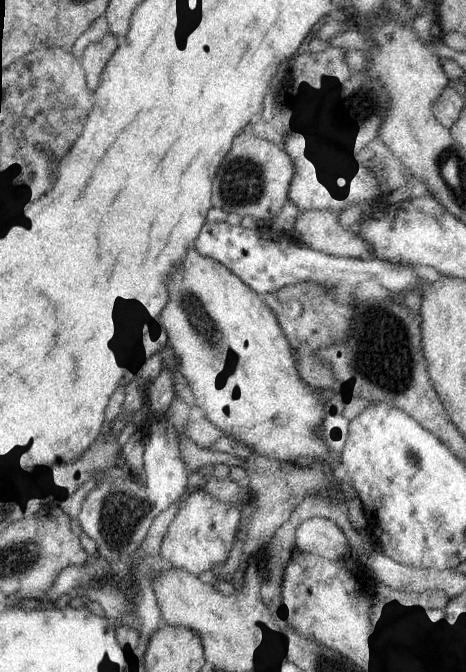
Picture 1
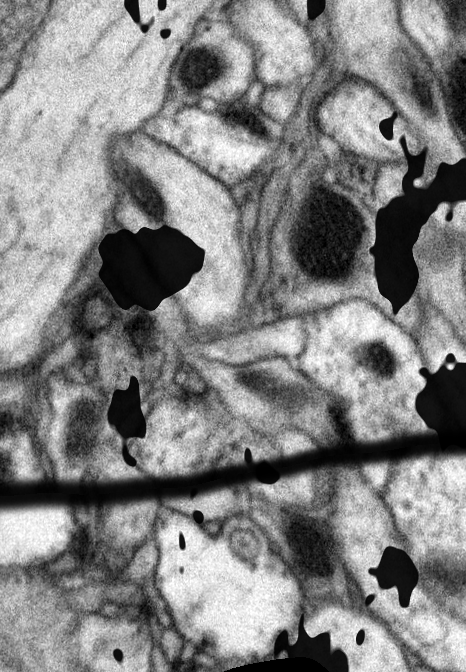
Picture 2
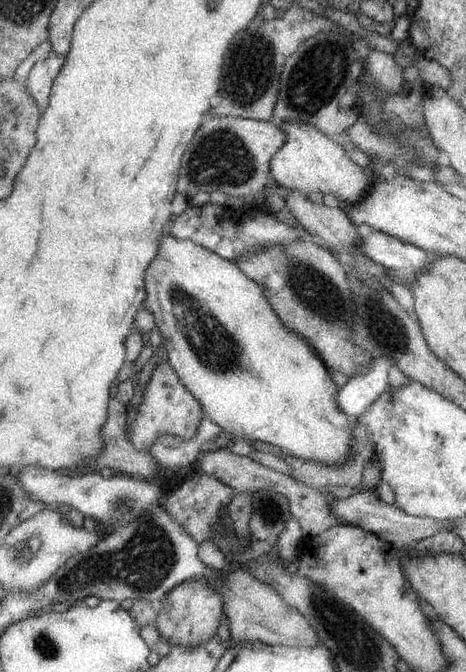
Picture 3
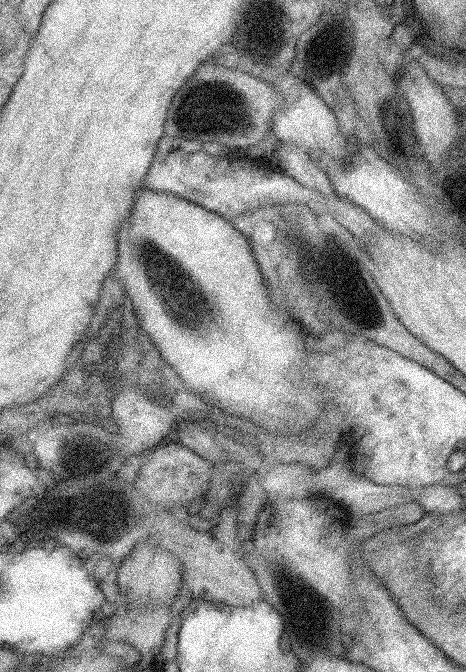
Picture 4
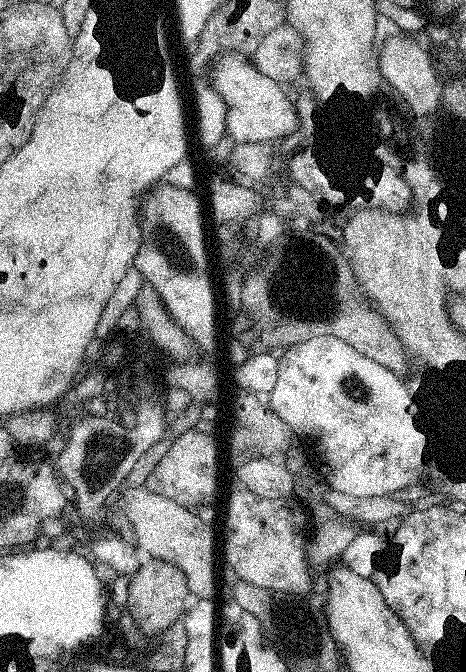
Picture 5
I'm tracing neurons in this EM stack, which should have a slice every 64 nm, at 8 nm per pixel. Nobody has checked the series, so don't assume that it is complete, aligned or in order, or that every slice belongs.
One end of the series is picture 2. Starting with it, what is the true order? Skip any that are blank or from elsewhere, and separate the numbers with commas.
2, 5, 1, 4, 3

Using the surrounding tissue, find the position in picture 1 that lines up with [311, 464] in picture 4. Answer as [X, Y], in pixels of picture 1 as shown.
[338, 523]

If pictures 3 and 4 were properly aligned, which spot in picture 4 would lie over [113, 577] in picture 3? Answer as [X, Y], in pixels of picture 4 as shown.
[70, 523]

